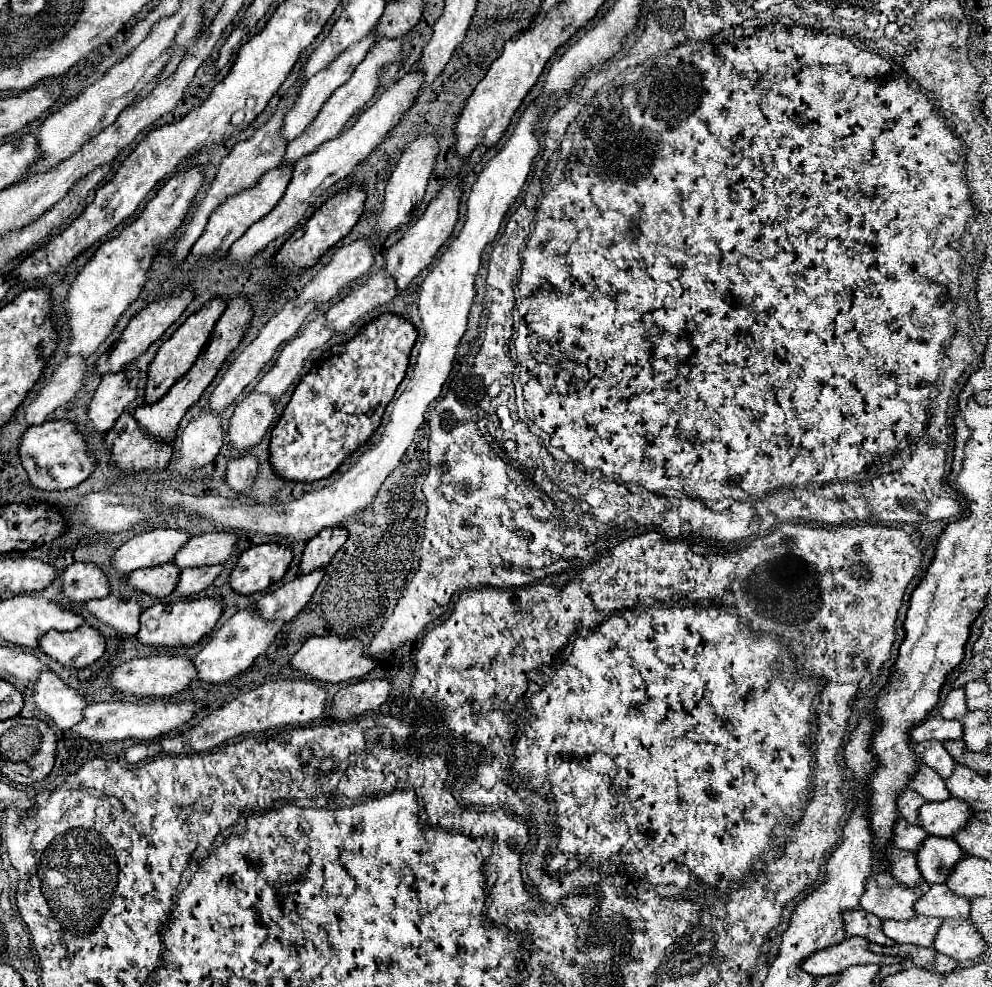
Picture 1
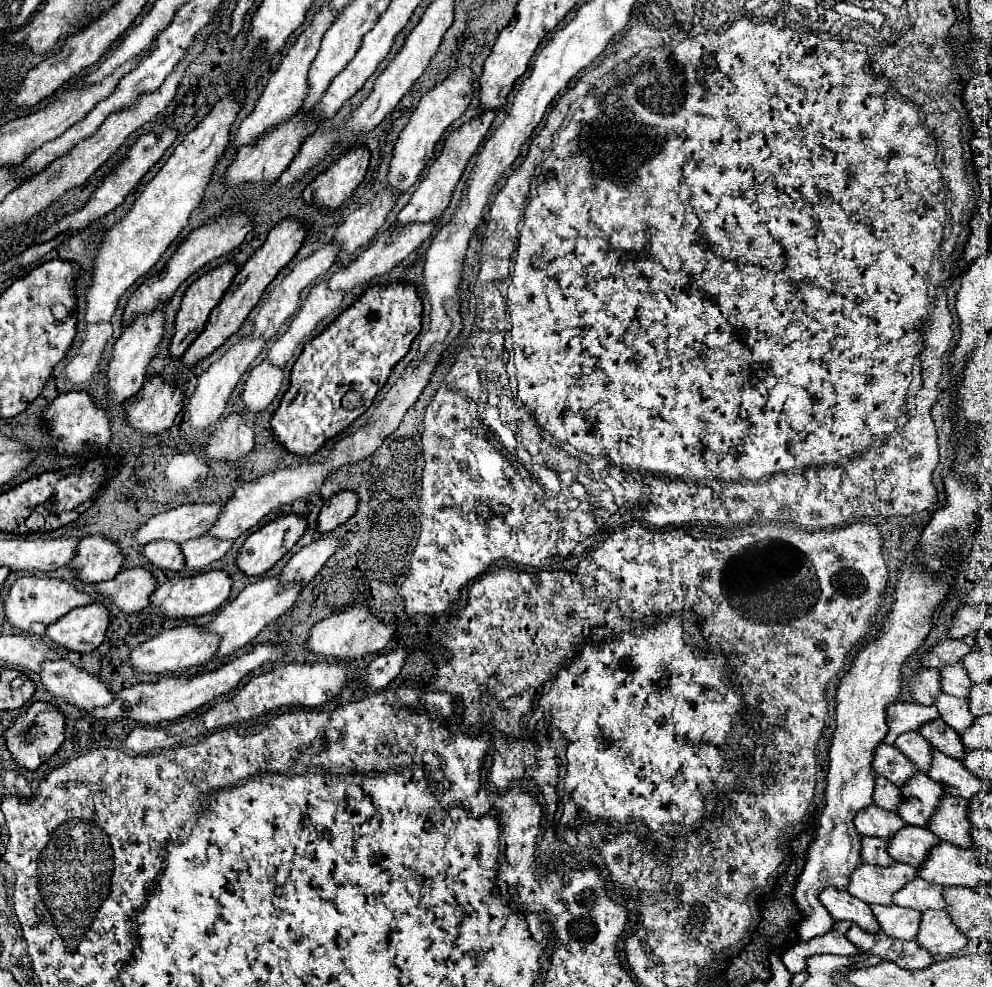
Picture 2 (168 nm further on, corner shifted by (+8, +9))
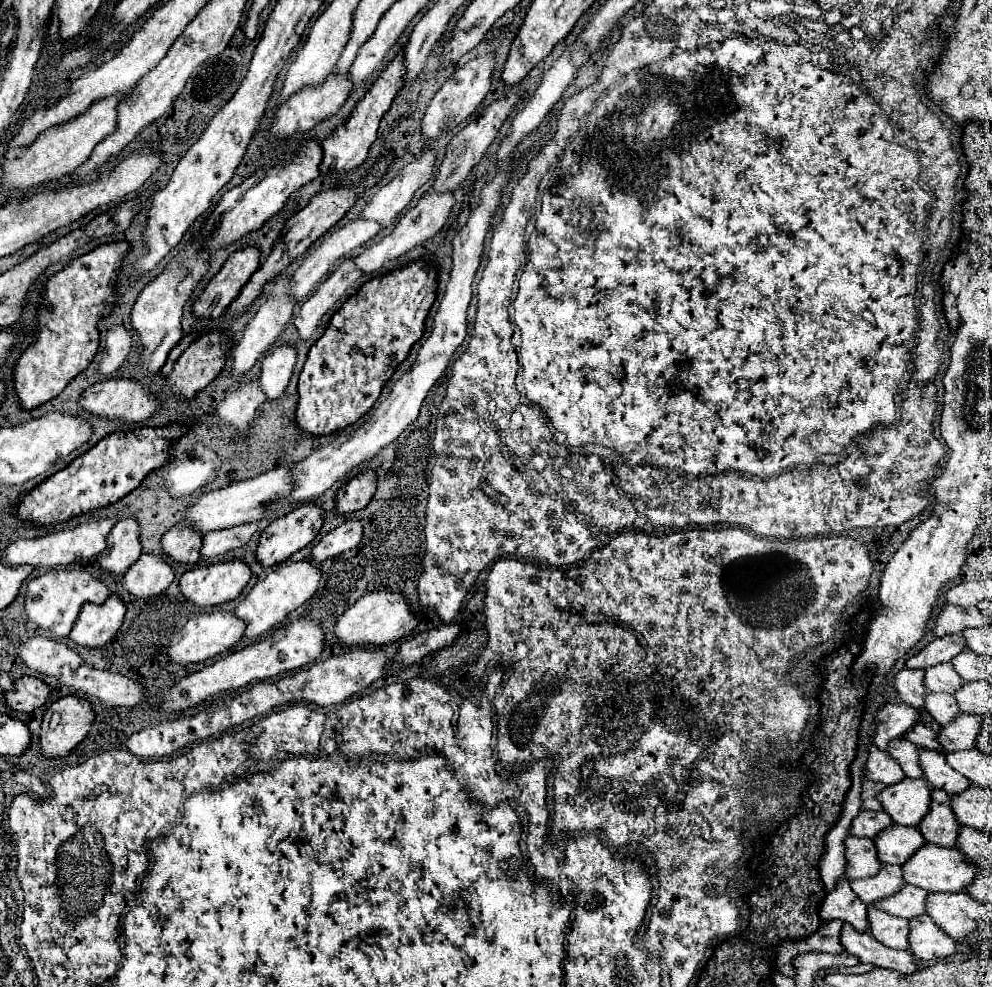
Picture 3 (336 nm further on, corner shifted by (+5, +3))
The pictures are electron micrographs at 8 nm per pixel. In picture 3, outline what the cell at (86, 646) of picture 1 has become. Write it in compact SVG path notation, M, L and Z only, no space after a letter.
M110 595L100 605L86 603L68 637L78 645L102 647L120 629L124 621L124 613L126 613L126 605L118 595Z

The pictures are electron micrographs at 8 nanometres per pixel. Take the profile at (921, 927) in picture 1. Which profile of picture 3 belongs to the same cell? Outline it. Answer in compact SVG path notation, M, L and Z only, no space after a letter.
M874 905L868 907L868 921L870 921L870 935L890 949L908 949L908 933L910 925L908 919L888 915Z

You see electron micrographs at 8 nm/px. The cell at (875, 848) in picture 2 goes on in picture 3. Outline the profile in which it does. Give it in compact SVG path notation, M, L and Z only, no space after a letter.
M848 835L844 841L844 847L846 847L846 875L850 879L876 875L878 869L882 867L872 839L860 839L860 837Z

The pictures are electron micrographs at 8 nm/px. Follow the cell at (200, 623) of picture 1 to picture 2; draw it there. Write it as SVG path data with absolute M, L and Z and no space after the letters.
M207 571L191 577L173 577L153 591L151 607L159 609L159 613L163 611L173 619L197 619L205 613L215 611L223 601L227 601L231 585L233 581L225 571Z

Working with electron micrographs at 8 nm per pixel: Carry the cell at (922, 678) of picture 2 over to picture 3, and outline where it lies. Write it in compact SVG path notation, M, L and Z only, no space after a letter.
M902 669L896 677L894 677L894 689L898 693L898 697L910 705L920 709L924 705L924 695L928 693L928 689L924 687L924 671L922 669Z

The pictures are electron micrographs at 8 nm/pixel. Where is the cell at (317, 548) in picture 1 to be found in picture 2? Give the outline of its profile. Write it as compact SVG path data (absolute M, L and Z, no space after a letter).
M341 491L339 495L331 497L323 505L323 509L317 517L317 531L321 535L331 533L339 525L347 523L347 519L355 513L355 509L357 509L357 495L351 491Z

